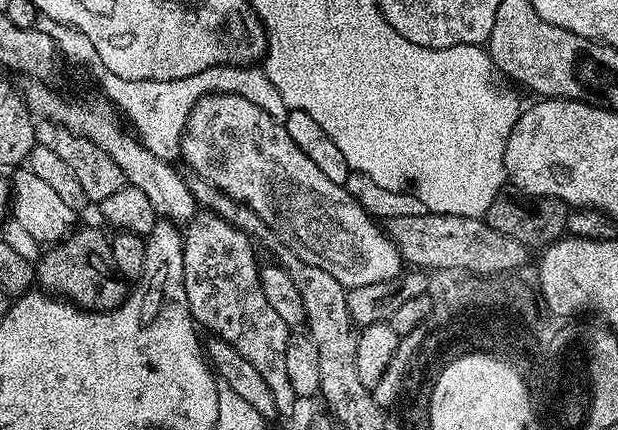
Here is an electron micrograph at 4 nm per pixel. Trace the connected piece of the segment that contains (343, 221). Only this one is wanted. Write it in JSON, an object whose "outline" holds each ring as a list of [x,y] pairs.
{"outline":[[[219,93],[200,98],[194,110],[190,113],[190,118],[186,124],[186,132],[182,134],[180,157],[181,160],[186,160],[187,167],[191,169],[189,172],[193,176],[212,183],[212,187],[224,191],[224,195],[228,195],[232,199],[244,203],[252,211],[256,211],[256,215],[260,215],[260,219],[264,219],[264,223],[270,229],[271,234],[275,238],[279,237],[282,240],[281,244],[285,248],[294,252],[304,263],[308,263],[312,267],[320,267],[320,271],[328,271],[328,275],[332,275],[332,279],[336,279],[341,285],[346,286],[347,290],[364,287],[368,283],[393,281],[395,277],[403,272],[403,259],[398,254],[398,248],[394,246],[392,238],[386,236],[383,226],[375,218],[371,217],[364,207],[360,207],[358,200],[348,192],[345,185],[337,185],[336,183],[332,183],[332,179],[326,178],[320,171],[320,167],[316,167],[316,163],[312,163],[312,159],[308,159],[296,147],[296,143],[292,143],[292,137],[288,135],[285,124],[272,119],[272,115],[268,115],[268,111],[256,107],[256,103],[248,103],[248,99],[232,95],[231,93]]]}

